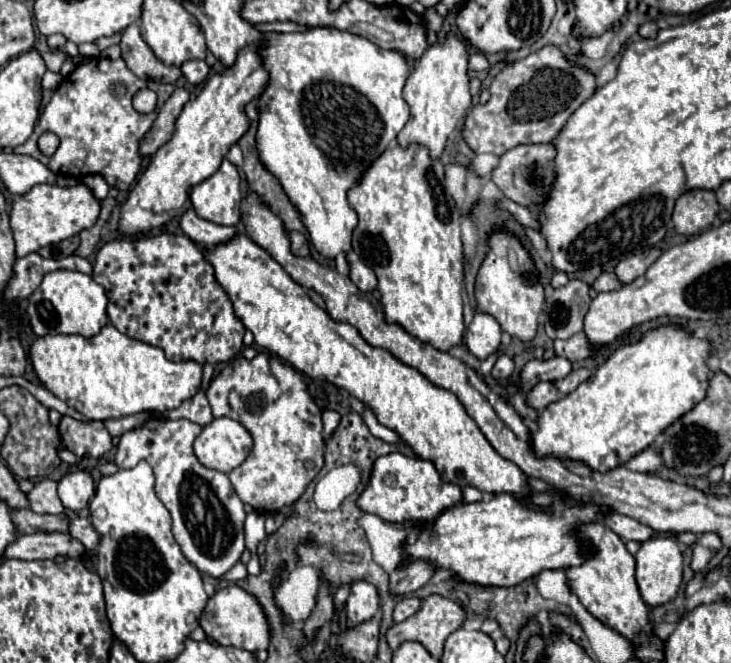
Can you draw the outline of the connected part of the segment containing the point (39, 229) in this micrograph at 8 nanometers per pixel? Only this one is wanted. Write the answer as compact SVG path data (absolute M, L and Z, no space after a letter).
M57 184L33 186L11 206L11 230L15 238L15 254L21 258L31 252L37 252L43 246L71 238L81 230L91 228L97 216L99 216L99 200L93 198L91 190L85 184L73 188L61 188Z

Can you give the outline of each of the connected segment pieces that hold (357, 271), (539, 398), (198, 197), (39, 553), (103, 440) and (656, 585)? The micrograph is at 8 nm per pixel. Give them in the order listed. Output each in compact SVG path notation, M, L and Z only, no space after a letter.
M357 260L357 262L351 264L349 278L351 278L351 282L353 282L359 290L363 290L363 292L371 292L371 290L375 290L375 286L377 286L375 272L373 272L369 266L365 266L361 260Z
M539 382L535 384L529 392L527 392L527 406L535 408L535 410L545 410L551 402L559 400L561 394L559 390L551 384L551 382Z
M223 160L211 178L191 190L191 204L197 216L221 226L237 226L241 222L241 198L239 172L229 160Z
M51 532L51 534L23 534L17 536L5 548L5 558L19 558L19 560L45 560L67 556L75 560L83 560L85 546L71 538L65 532Z
M63 416L59 422L59 436L65 442L67 450L77 454L79 458L83 456L93 456L101 458L113 448L111 434L103 426L103 422L77 422L69 416Z
M651 538L641 542L639 552L635 554L637 560L637 584L639 584L639 592L645 604L649 606L661 606L671 602L677 592L679 586L683 582L683 556L679 550L679 544L671 538Z

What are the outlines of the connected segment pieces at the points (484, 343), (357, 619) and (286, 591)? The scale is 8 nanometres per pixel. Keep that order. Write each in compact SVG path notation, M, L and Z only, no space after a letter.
M477 312L465 334L465 344L475 358L479 358L479 360L489 358L493 352L497 352L497 348L501 344L499 322L489 314Z
M353 582L347 598L347 618L353 624L363 624L379 610L379 590L369 582Z
M299 566L289 572L285 582L279 586L275 600L281 610L293 620L295 628L302 628L303 620L315 606L319 576L315 566Z

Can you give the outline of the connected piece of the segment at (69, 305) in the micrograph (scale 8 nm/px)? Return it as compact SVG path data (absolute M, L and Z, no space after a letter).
M77 270L47 272L41 282L41 294L49 304L27 304L27 320L37 336L45 334L79 334L85 338L95 336L107 322L107 296L105 290L89 276Z

